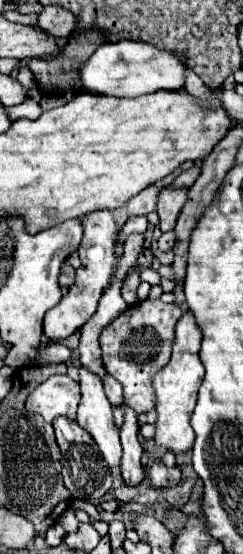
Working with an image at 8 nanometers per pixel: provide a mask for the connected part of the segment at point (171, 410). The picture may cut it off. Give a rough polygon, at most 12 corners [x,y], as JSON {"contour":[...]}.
{"contour":[[192,313],[176,325],[168,365],[156,373],[154,443],[186,453],[204,379],[202,333]]}

